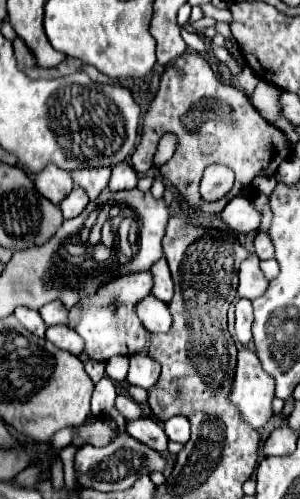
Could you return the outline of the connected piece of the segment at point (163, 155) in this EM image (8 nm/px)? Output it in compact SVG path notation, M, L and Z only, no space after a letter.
M169 137L169 139L171 139L171 141L161 141L161 143L159 143L159 147L157 147L157 151L155 151L155 157L153 157L153 167L155 167L155 165L161 167L163 163L167 163L167 161L173 157L177 145L175 145L175 139L173 139L173 137Z

